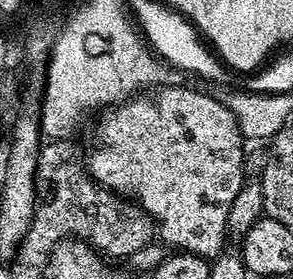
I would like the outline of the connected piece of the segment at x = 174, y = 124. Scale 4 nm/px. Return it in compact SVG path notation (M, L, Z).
M168 86L158 89L154 98L138 97L122 105L118 114L100 115L97 134L101 137L101 146L94 148L87 169L98 187L106 186L109 189L106 191L118 195L134 194L141 201L140 209L159 227L159 238L161 234L162 240L173 246L169 248L212 260L226 249L227 230L221 226L221 206L213 202L213 170L209 170L209 166L237 166L237 162L245 166L247 142L237 127L236 116L222 99L220 102L201 90Z

